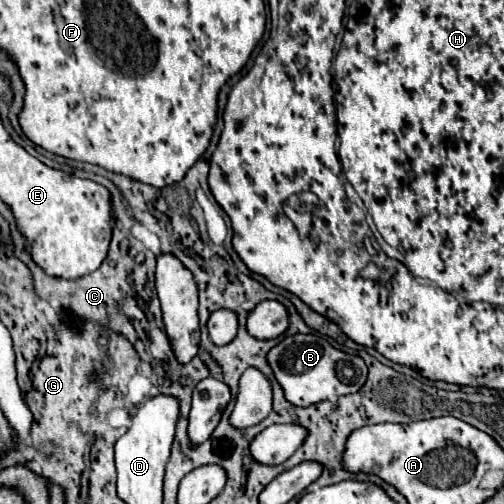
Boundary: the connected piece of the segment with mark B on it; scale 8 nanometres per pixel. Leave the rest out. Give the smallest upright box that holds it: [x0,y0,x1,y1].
[267,334,367,406]

